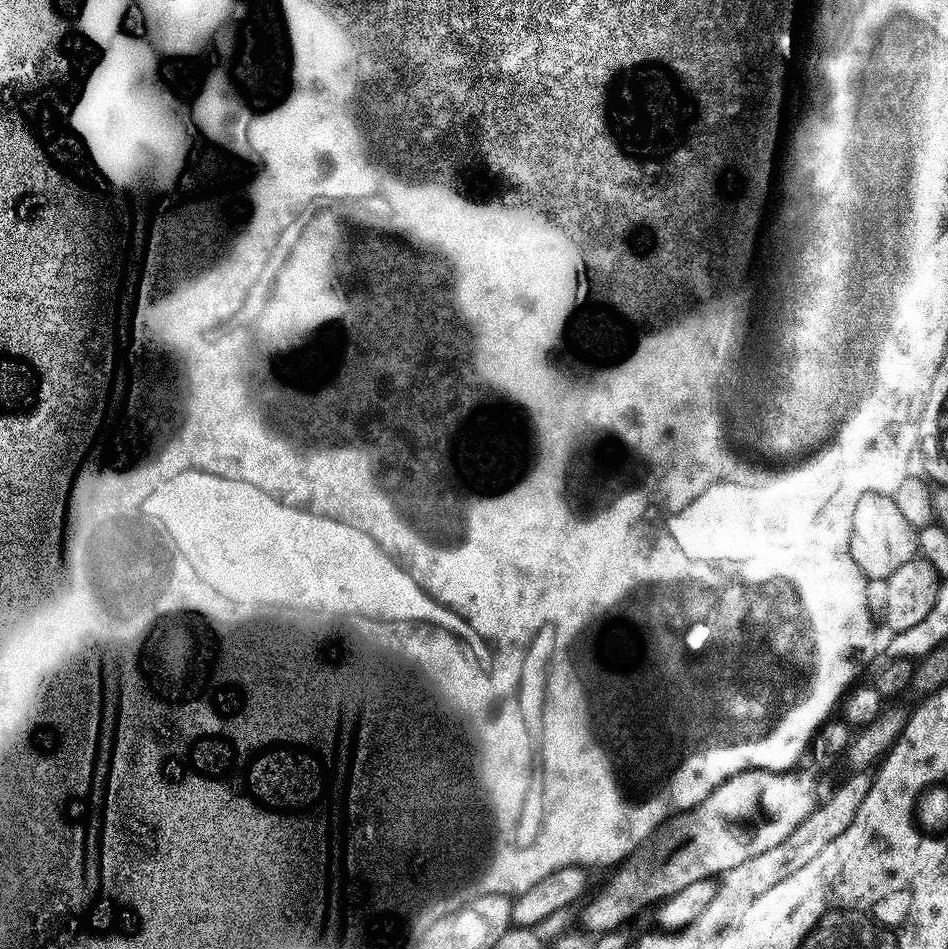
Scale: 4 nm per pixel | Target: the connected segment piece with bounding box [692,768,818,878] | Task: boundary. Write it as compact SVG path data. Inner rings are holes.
M747 768L746 771L734 774L729 780L719 784L707 798L692 807L694 814L704 814L702 832L698 828L696 836L700 841L700 834L704 834L702 855L707 875L716 878L728 872L732 867L747 865L753 859L754 848L756 852L770 850L771 847L778 846L780 842L785 842L786 838L790 837L790 834L794 834L794 830L802 825L800 818L806 812L811 812L810 806L818 805L818 802L808 802L808 800L798 802L798 798L794 798L794 796L796 796L794 794L794 780L776 778L776 772L767 772L765 768ZM755 820L756 846L752 848L752 823Z

